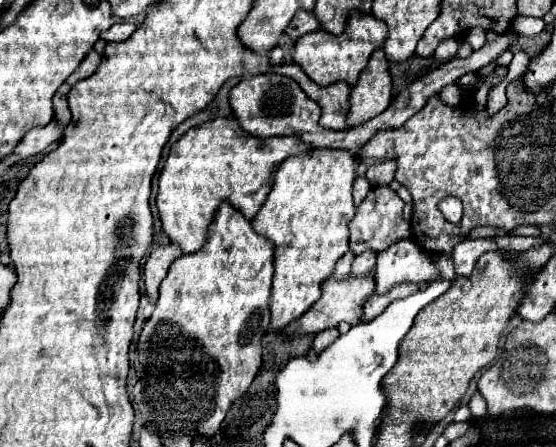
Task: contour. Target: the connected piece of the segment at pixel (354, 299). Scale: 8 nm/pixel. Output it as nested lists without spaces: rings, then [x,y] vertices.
[[[367,273],[365,277],[345,277],[345,279],[335,279],[333,275],[327,277],[323,281],[323,287],[321,287],[323,295],[321,299],[311,305],[309,311],[305,311],[297,321],[293,321],[289,327],[287,327],[287,333],[291,337],[299,337],[299,335],[307,335],[307,333],[321,333],[329,327],[337,327],[339,323],[347,321],[349,325],[355,325],[361,321],[361,315],[363,315],[363,303],[367,297],[371,297],[371,293],[375,293],[375,275],[373,273]]]

